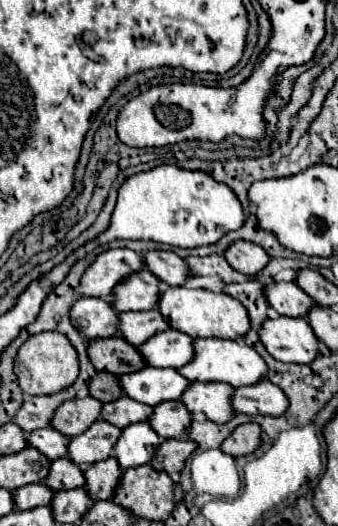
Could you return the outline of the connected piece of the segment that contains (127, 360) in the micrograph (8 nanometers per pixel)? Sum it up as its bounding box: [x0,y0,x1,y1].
[87,337,145,375]

